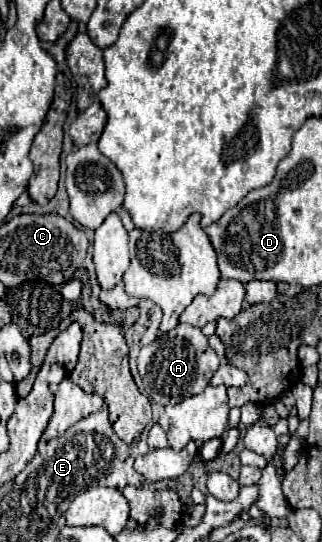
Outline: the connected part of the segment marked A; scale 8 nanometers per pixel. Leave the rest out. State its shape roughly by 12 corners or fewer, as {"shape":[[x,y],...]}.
{"shape":[[179,324],[141,348],[137,368],[159,406],[201,394],[219,356]]}

